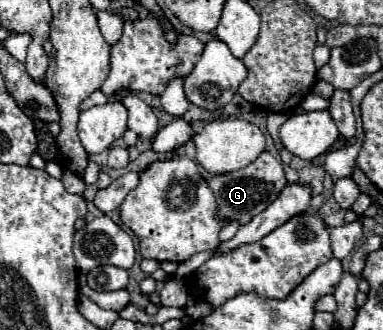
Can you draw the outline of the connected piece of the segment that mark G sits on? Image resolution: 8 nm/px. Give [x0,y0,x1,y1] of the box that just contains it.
[207,152,287,224]

